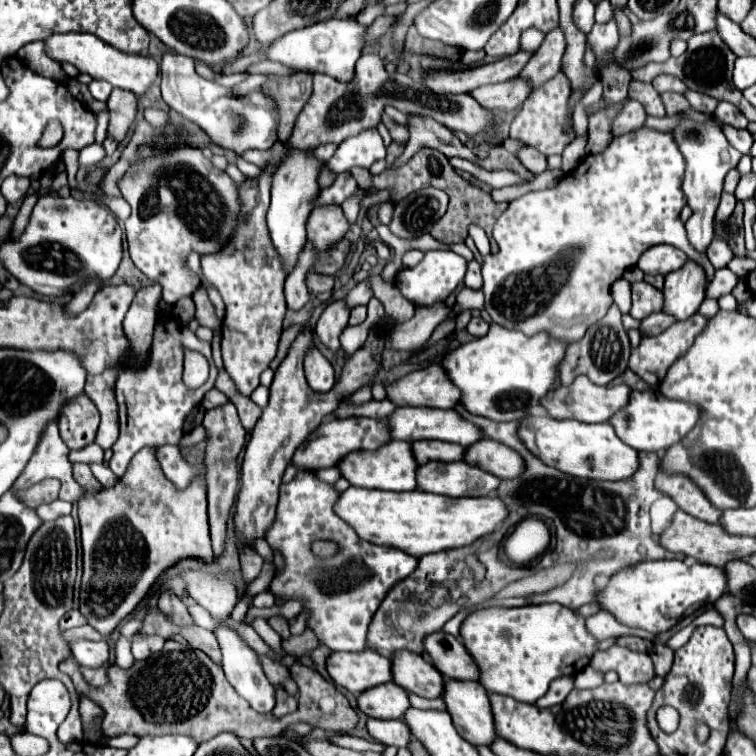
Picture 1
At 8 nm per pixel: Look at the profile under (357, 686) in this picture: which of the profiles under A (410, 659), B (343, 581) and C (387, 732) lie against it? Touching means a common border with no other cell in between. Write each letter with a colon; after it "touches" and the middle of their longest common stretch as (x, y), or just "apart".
A: touches (390, 668)
B: touches (349, 650)
C: apart

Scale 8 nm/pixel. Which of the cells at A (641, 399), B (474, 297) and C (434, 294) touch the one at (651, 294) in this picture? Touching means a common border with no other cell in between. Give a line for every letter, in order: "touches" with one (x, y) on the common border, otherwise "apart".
A: apart
B: apart
C: apart

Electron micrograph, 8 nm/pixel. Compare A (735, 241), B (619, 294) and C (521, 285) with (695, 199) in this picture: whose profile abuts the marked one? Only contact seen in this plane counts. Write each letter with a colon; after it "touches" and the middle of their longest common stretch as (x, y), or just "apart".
A: touches (713, 230)
B: apart
C: touches (684, 166)

